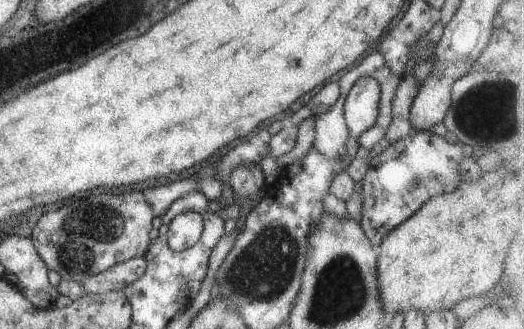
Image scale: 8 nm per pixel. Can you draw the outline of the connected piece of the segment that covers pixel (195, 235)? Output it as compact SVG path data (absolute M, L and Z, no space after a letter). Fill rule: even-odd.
M196 211L176 215L168 225L167 243L173 251L185 251L200 240L203 216Z

